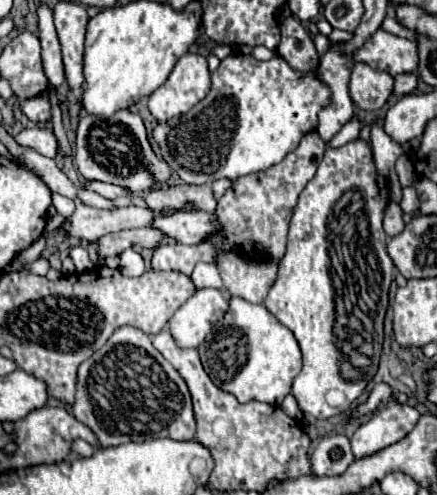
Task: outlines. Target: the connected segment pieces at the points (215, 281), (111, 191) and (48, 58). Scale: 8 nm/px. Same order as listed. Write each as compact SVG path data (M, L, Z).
M198 263L194 267L190 279L194 281L196 289L202 289L202 287L220 289L222 287L222 279L220 279L220 273L218 273L218 269L216 269L214 263Z
M100 181L88 183L88 189L96 191L98 195L102 195L102 197L106 197L106 199L116 199L116 197L120 197L120 195L128 195L126 189L116 187L116 185L110 185L110 183L100 183Z
M40 3L38 5L38 17L40 17L38 37L42 43L44 71L46 71L48 81L58 89L64 85L66 75L64 75L64 65L62 65L62 47L58 41L58 33L54 29L54 11L48 5Z

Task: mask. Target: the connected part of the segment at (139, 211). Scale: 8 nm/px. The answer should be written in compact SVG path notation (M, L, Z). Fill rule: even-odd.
M76 201L76 211L66 219L64 227L70 237L80 237L86 241L96 241L106 233L116 233L124 229L138 229L150 225L150 217L170 217L176 213L172 209L152 211L150 207L114 207L114 209L94 209Z

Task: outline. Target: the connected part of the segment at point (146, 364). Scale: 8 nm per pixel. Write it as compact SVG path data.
M120 327L108 339L108 343L88 357L78 369L74 415L78 421L88 425L102 447L122 445L122 443L142 443L156 437L170 437L174 441L192 441L196 433L192 401L184 379L178 371L154 349L150 337L134 327Z

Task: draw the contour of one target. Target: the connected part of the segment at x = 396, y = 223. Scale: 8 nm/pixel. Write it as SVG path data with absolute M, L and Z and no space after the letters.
M388 201L386 211L384 211L384 231L388 237L398 235L404 229L404 221L402 221L402 209L398 207L398 203Z

